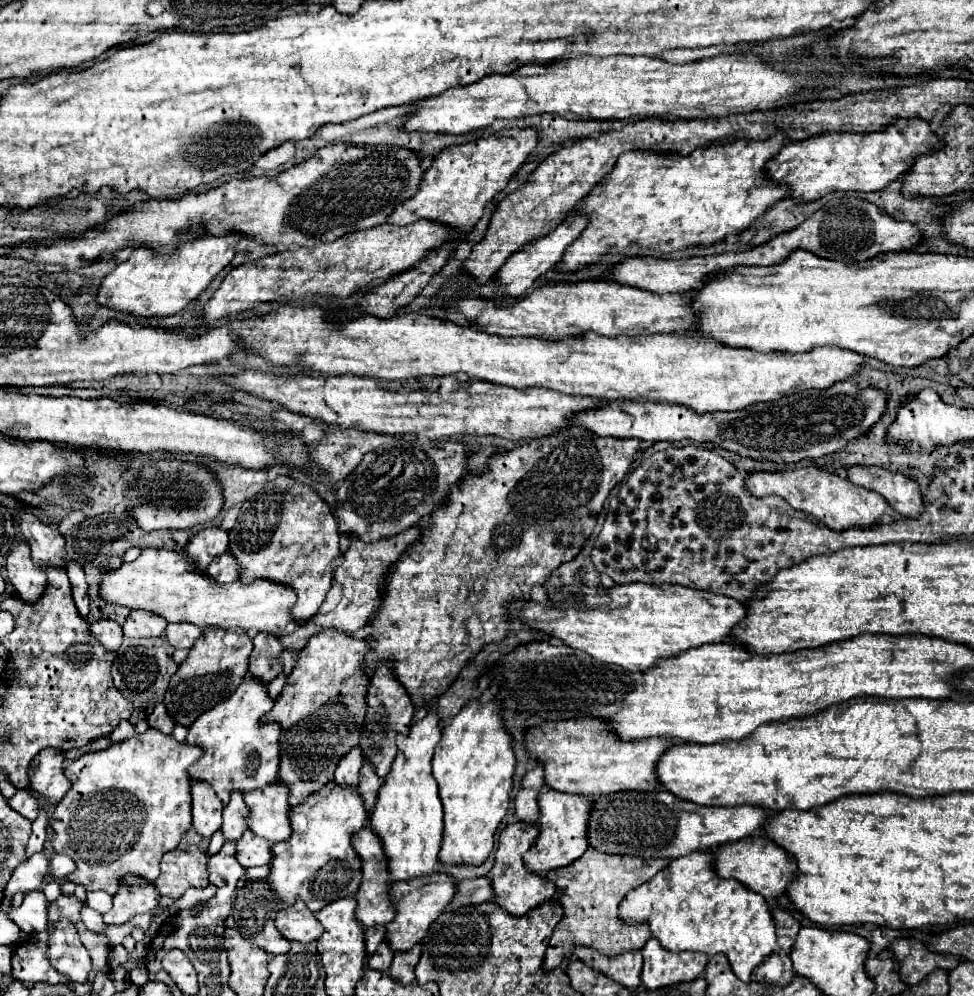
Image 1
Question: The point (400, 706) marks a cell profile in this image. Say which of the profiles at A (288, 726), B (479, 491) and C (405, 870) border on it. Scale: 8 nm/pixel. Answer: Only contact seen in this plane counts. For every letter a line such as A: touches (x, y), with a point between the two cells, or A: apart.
A: touches (365, 712)
B: touches (397, 681)
C: touches (396, 749)

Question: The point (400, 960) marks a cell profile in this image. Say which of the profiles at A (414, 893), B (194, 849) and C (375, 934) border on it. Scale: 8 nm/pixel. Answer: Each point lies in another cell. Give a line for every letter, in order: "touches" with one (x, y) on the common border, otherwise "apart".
A: touches (407, 950)
B: apart
C: apart

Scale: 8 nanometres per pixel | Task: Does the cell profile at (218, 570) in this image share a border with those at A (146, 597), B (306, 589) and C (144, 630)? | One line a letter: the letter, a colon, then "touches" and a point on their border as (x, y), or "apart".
A: touches (217, 581)
B: touches (236, 563)
C: apart

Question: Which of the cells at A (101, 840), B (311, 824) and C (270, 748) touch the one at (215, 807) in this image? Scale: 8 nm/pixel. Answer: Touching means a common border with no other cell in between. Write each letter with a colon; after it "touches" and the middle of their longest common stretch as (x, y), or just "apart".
A: touches (191, 804)
B: apart
C: touches (212, 789)

